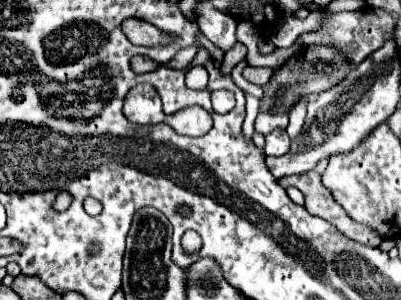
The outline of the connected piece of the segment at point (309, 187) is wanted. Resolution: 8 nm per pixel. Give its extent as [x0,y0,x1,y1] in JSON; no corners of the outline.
[280,160,384,246]

